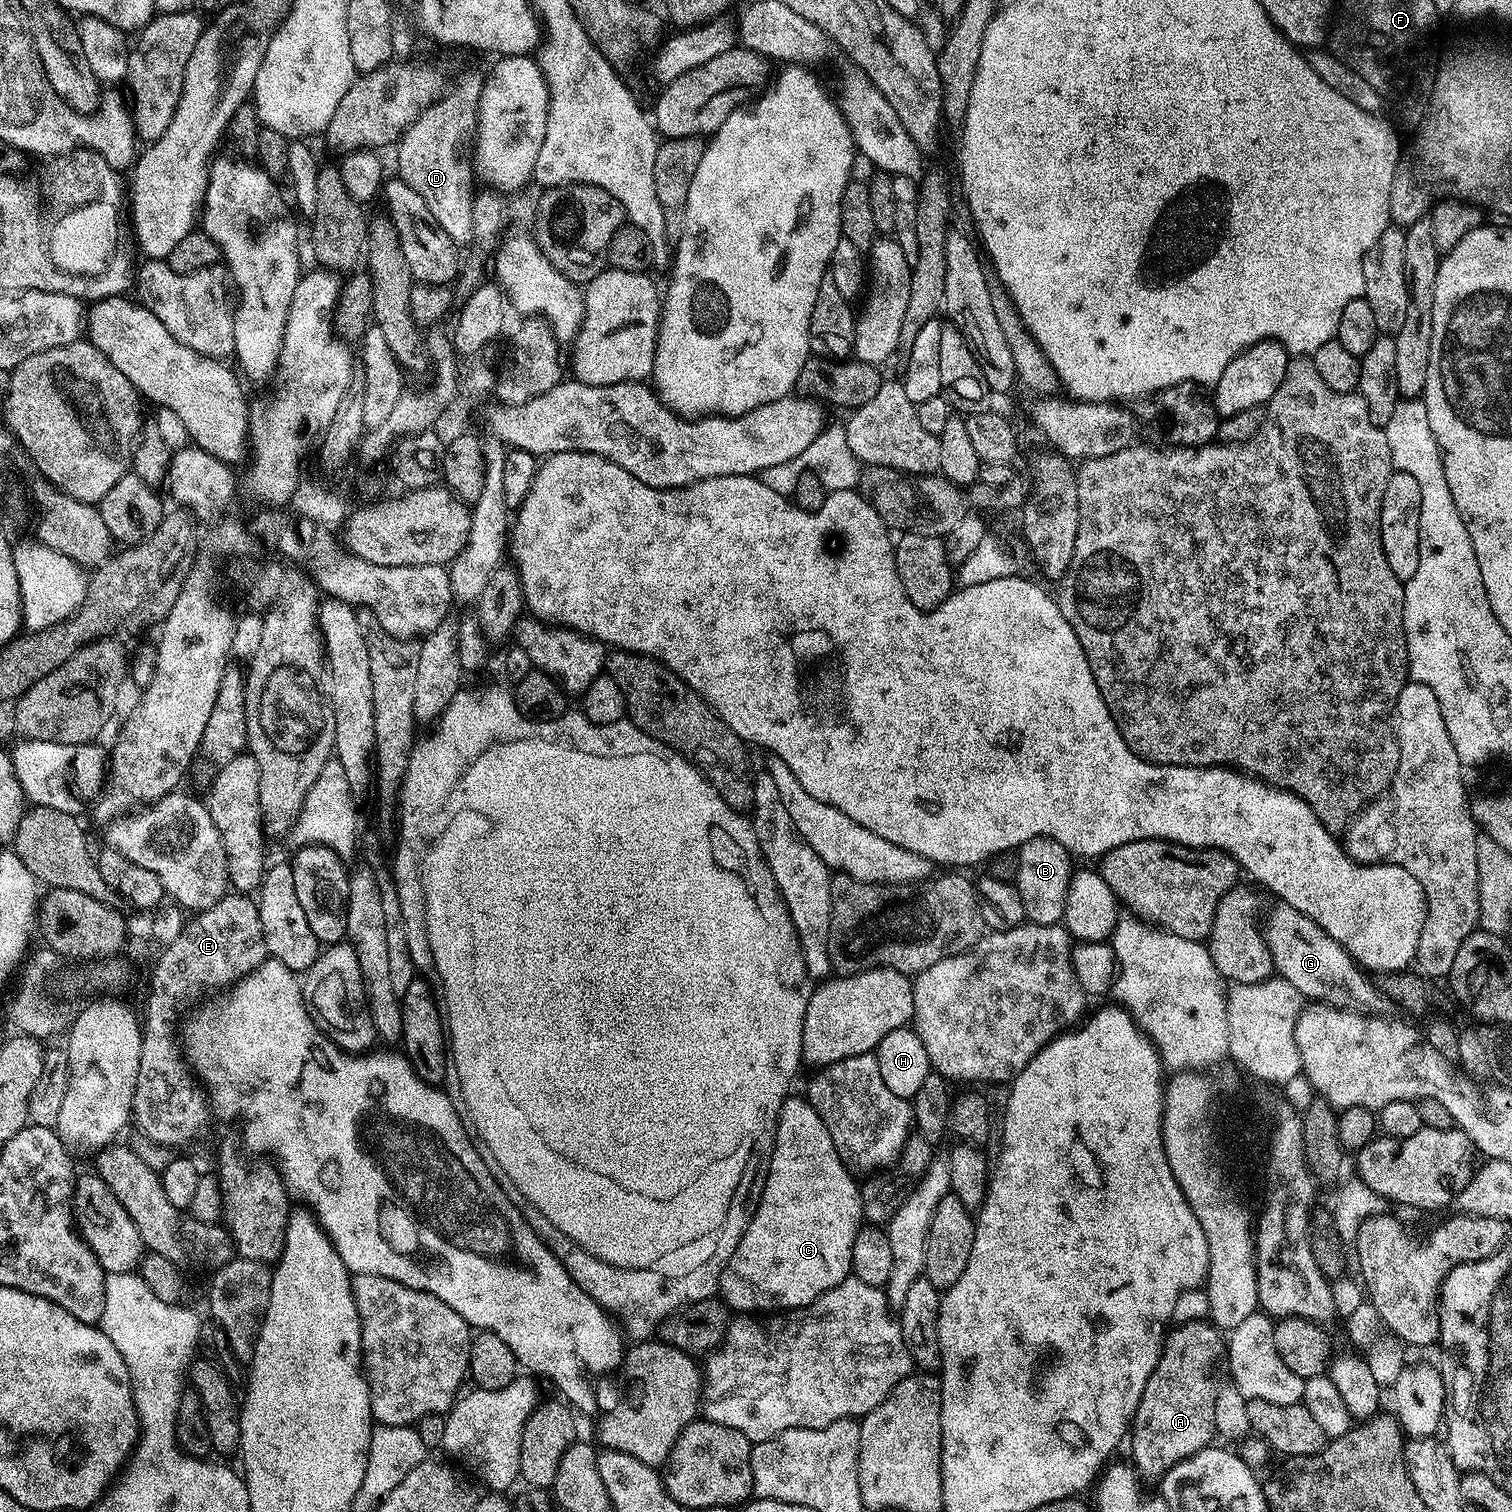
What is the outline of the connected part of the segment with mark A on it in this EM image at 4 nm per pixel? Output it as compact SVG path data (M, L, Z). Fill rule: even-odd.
M1184 1322L1167 1333L1164 1352L1158 1358L1158 1366L1154 1366L1154 1374L1150 1374L1150 1382L1146 1382L1146 1390L1142 1390L1142 1402L1138 1402L1138 1410L1132 1419L1130 1444L1132 1440L1132 1457L1130 1463L1141 1481L1163 1480L1175 1464L1190 1458L1195 1452L1209 1447L1216 1436L1214 1426L1214 1398L1218 1387L1216 1367L1221 1367L1226 1356L1226 1340L1221 1329L1208 1322Z

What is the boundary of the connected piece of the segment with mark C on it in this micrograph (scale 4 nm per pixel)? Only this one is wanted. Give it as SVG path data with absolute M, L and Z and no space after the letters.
M789 1095L785 1100L780 1117L776 1123L774 1139L771 1141L772 1157L768 1159L768 1173L766 1174L766 1186L762 1190L762 1198L758 1202L756 1212L748 1221L748 1229L742 1234L734 1254L728 1259L724 1266L724 1272L720 1275L719 1295L722 1297L729 1309L740 1314L772 1314L777 1310L791 1310L794 1308L805 1308L810 1302L814 1302L826 1290L838 1286L851 1273L852 1251L854 1250L854 1238L862 1226L864 1211L860 1201L860 1184L857 1177L849 1171L842 1158L838 1156L834 1141L830 1138L830 1131L822 1122L822 1118L814 1110L814 1106L808 1103L803 1095Z

